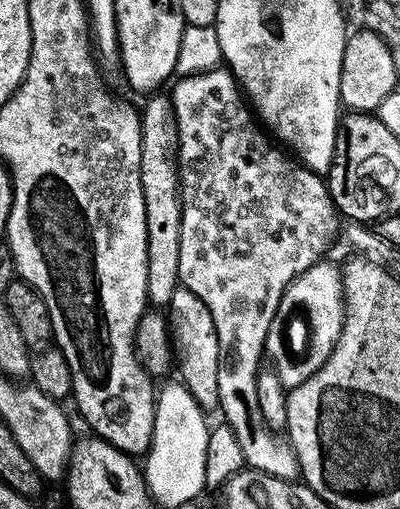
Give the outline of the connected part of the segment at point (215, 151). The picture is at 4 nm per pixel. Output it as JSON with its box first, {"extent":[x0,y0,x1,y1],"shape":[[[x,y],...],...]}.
{"extent":[169,66,341,480],"shape":[[[226,66],[213,67],[210,71],[202,71],[196,75],[185,75],[176,78],[174,83],[175,88],[169,91],[169,98],[175,114],[175,133],[179,138],[179,200],[181,201],[179,282],[205,303],[210,316],[213,317],[213,325],[216,326],[217,349],[219,350],[219,360],[217,361],[218,410],[221,414],[223,413],[222,422],[236,435],[237,443],[240,445],[243,454],[244,464],[248,468],[261,470],[274,478],[294,480],[299,475],[299,462],[295,456],[295,450],[292,449],[286,438],[280,437],[276,432],[269,429],[269,425],[261,413],[261,405],[257,401],[257,377],[261,370],[259,361],[260,359],[262,361],[264,356],[266,334],[269,333],[269,327],[279,315],[281,297],[285,293],[285,289],[298,275],[305,273],[313,264],[320,262],[326,256],[323,254],[326,253],[327,246],[334,239],[337,239],[337,232],[340,230],[341,223],[337,218],[335,202],[332,201],[331,194],[327,191],[324,176],[304,167],[294,155],[284,150],[278,142],[273,141],[272,136],[264,130],[254,110],[249,106],[239,84],[235,82],[234,75],[227,70]]]}

